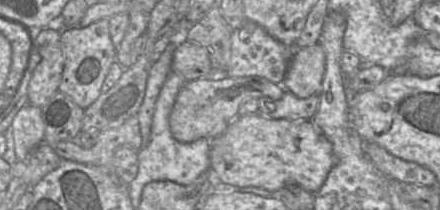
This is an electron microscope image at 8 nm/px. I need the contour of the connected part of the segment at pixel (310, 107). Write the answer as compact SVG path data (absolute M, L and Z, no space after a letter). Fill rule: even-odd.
M286 90L279 99L259 98L259 113L272 119L312 120L318 104L319 95L299 98Z

